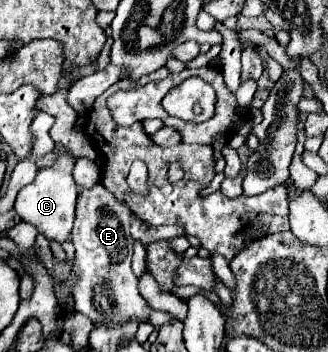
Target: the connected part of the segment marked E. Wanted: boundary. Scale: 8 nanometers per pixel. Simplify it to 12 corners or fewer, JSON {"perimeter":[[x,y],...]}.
{"perimeter":[[101,184],[79,192],[71,286],[93,322],[171,322],[131,270],[133,212]]}

